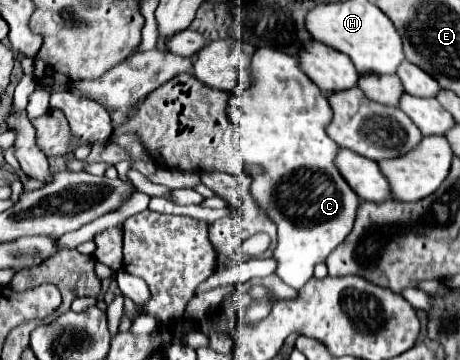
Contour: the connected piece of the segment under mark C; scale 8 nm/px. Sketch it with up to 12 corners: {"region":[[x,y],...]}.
{"region":[[259,47],[227,101],[251,193],[301,289],[353,229],[327,95]]}

